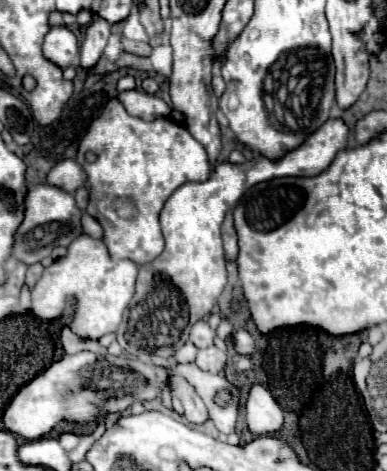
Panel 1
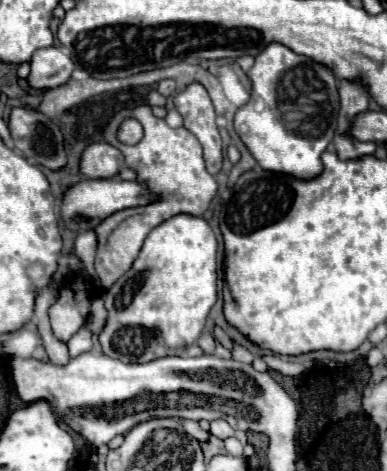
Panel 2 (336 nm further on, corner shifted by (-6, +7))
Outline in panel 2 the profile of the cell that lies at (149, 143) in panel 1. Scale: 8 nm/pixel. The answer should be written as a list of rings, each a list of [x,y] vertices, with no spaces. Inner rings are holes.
[[[140,104],[116,112],[114,118],[104,128],[104,142],[108,142],[110,146],[118,148],[124,154],[126,166],[136,172],[136,182],[144,184],[154,194],[154,200],[150,204],[116,212],[102,221],[98,228],[94,228],[95,232],[98,232],[94,268],[104,288],[110,288],[124,272],[128,272],[128,268],[140,254],[144,238],[150,234],[152,228],[156,228],[170,216],[182,212],[182,208],[194,208],[194,214],[202,216],[208,210],[212,198],[216,196],[218,184],[204,166],[202,146],[198,138],[192,132],[188,132],[184,126],[170,128],[164,118],[156,118],[152,114],[148,104]],[[124,118],[136,118],[144,126],[144,138],[134,146],[120,144],[116,140],[116,130]]]

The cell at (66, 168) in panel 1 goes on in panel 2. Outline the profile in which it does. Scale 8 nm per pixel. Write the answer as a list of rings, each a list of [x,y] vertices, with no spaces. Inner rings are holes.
[[[106,142],[90,144],[80,158],[80,174],[86,178],[112,178],[124,164],[120,150],[112,148]]]

